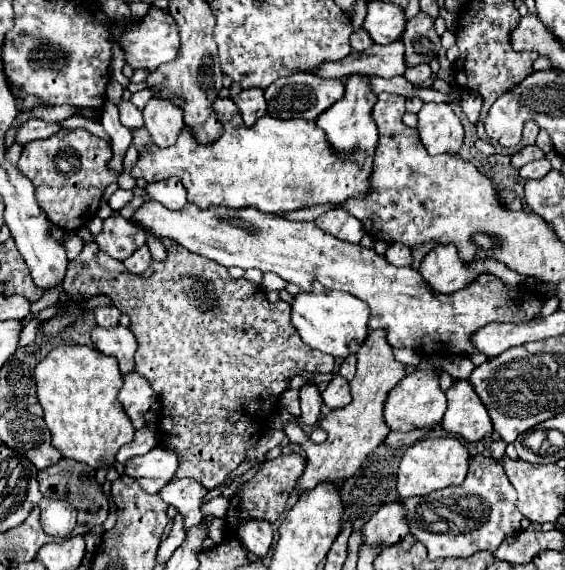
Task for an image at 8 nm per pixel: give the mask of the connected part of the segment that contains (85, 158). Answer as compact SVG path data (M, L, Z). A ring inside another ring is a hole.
M63 129L49 139L27 143L17 167L31 179L37 203L47 219L65 231L77 231L97 215L105 187L115 183L119 177L119 173L107 169L111 155L111 145L105 139L99 139L85 129Z

